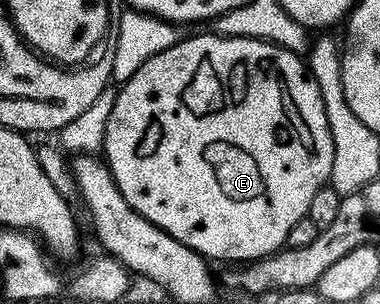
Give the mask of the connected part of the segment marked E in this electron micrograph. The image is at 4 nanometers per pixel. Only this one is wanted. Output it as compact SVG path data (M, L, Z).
M219 32L200 33L197 37L177 39L169 49L146 59L130 79L119 86L116 102L106 123L103 156L108 162L112 178L118 183L118 191L150 223L178 239L186 247L205 259L251 263L259 261L284 245L290 227L308 215L310 199L314 199L322 186L329 184L334 167L334 143L330 127L326 123L326 111L322 107L322 95L310 76L301 54L292 53L281 45L259 41L257 37L230 37Z

